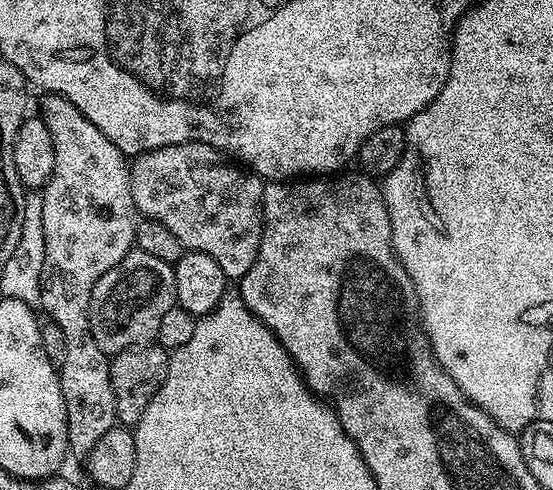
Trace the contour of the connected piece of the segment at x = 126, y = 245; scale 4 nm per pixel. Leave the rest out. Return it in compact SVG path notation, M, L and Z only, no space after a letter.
M46 94L41 97L40 115L52 134L52 148L56 150L56 166L50 175L50 181L41 189L42 209L44 210L44 270L40 274L42 283L41 311L47 312L49 323L60 326L64 334L64 343L68 346L68 354L64 354L64 362L60 366L58 380L62 383L62 393L66 403L66 421L68 422L68 442L73 455L89 457L92 446L108 434L108 430L116 427L116 394L112 390L112 374L110 373L111 357L96 346L96 338L92 338L90 325L90 299L92 290L112 266L116 266L135 247L134 235L140 219L138 207L132 198L130 185L130 164L117 146L104 138L101 130L68 98Z

